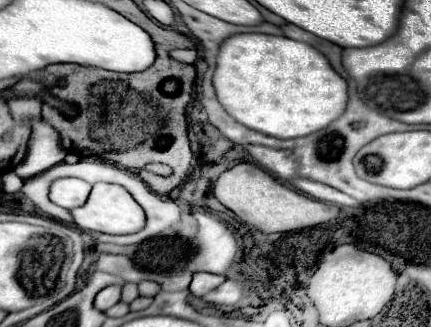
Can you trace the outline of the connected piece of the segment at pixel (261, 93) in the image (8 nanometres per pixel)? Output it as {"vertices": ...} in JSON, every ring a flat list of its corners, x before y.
{"vertices":[[235,34,227,38,217,56,213,86,223,108,237,122,243,122,243,126,275,138,301,138,319,132,337,120,349,102,347,82,333,70,327,56,305,42,297,42,287,36]]}

